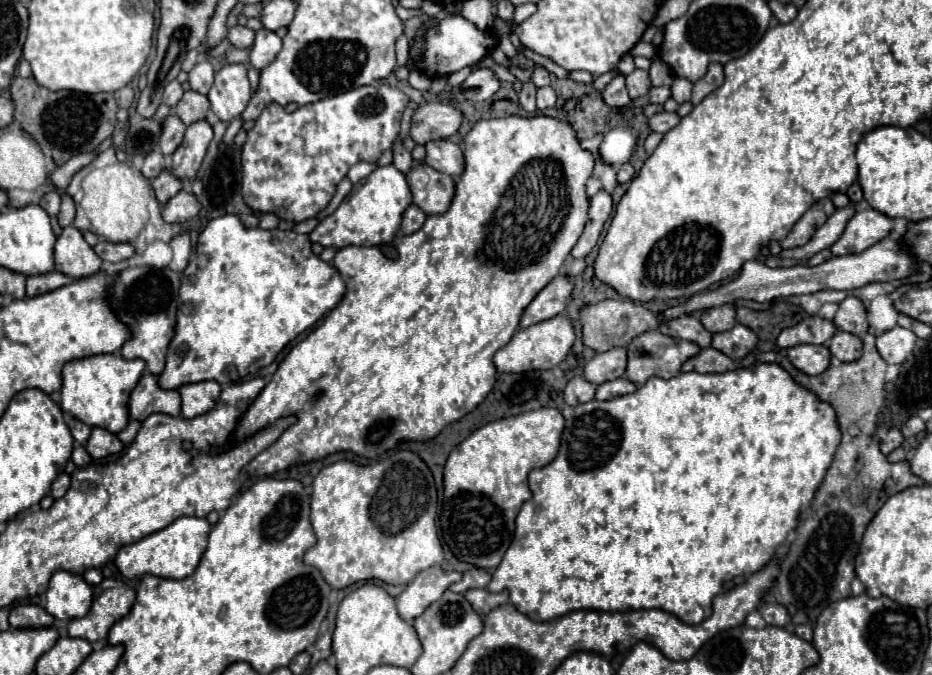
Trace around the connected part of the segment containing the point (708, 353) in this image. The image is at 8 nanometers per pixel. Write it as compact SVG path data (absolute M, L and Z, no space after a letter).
M706 348L698 356L684 362L682 372L692 372L692 370L694 372L728 372L734 368L736 364L726 354L718 352L716 348Z

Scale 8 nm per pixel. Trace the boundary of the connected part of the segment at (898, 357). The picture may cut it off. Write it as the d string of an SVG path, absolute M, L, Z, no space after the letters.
M896 326L876 338L876 348L888 364L902 364L914 352L914 346L916 336L912 336L912 330L902 326Z

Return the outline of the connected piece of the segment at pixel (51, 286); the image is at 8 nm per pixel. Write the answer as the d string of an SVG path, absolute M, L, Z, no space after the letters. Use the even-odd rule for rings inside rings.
M48 272L48 274L40 274L40 276L30 276L26 280L26 296L40 296L40 294L46 294L46 292L52 292L60 286L66 286L70 284L72 278L68 278L66 274L62 272Z

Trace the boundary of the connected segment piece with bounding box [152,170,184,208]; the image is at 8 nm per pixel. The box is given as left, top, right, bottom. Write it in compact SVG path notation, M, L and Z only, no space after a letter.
M164 170L156 180L152 180L152 188L154 188L154 194L156 194L156 200L160 204L160 208L166 206L166 202L178 194L182 190L182 182L176 180L168 170Z

